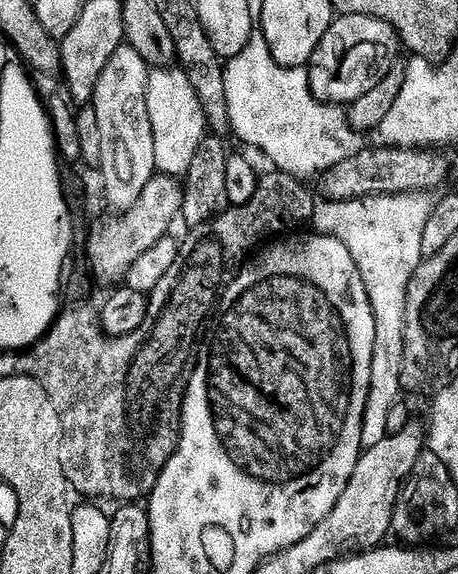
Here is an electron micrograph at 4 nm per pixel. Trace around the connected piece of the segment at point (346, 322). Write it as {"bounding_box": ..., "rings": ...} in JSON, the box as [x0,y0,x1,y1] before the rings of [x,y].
{"bounding_box":[222,230,373,352],"rings":[[[306,230],[299,236],[292,235],[294,234],[282,234],[263,243],[256,255],[247,259],[233,273],[234,281],[227,286],[226,293],[222,296],[223,302],[226,306],[233,306],[247,290],[272,278],[303,280],[313,291],[315,288],[323,296],[321,299],[327,305],[330,303],[334,307],[335,314],[341,319],[341,331],[350,328],[346,340],[354,340],[354,348],[362,348],[362,352],[366,352],[373,345],[373,312],[352,254],[342,242],[332,236],[321,236],[313,230]]]}

